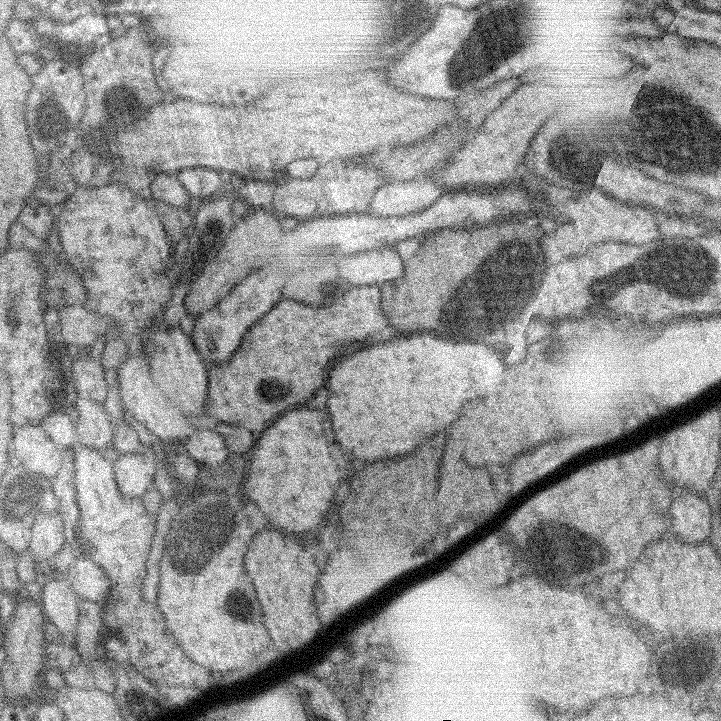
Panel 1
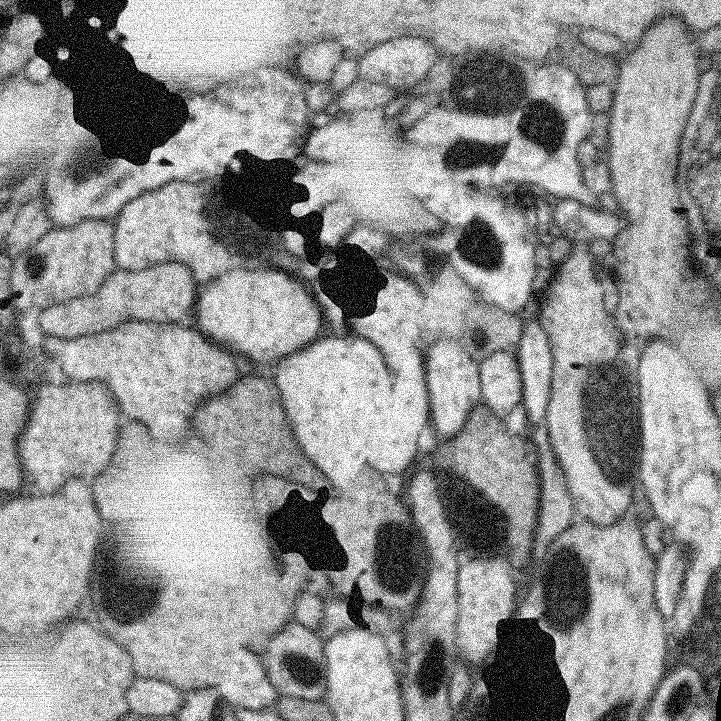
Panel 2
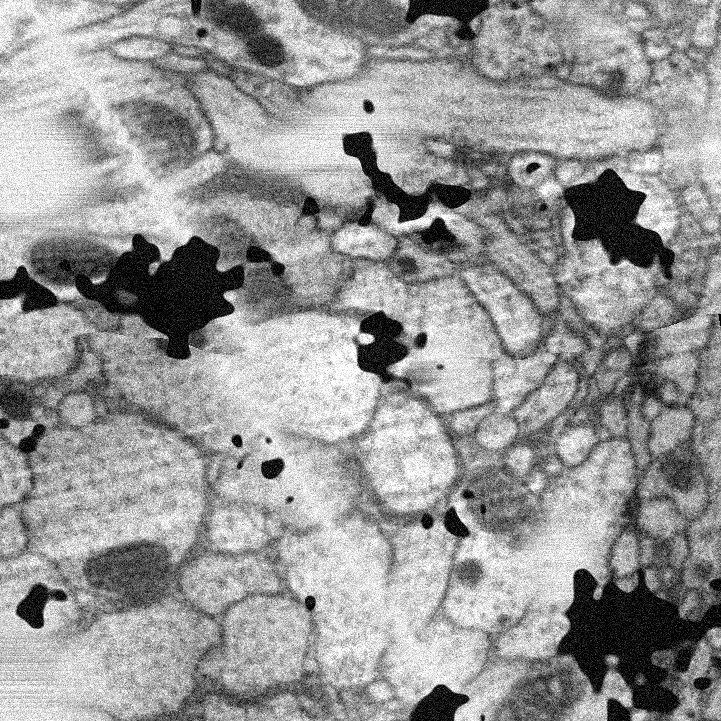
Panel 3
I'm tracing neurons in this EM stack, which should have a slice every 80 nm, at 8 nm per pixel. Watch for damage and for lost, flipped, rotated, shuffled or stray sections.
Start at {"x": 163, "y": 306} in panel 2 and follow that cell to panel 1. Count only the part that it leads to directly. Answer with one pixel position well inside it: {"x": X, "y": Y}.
{"x": 283, "y": 572}

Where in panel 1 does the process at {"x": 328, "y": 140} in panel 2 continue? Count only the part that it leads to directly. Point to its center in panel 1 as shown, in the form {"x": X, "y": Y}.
{"x": 134, "y": 473}

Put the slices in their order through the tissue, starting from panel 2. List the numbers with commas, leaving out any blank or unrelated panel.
2, 3, 1

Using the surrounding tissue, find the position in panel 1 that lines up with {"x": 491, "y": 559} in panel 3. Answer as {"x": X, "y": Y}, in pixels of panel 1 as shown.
{"x": 219, "y": 586}

